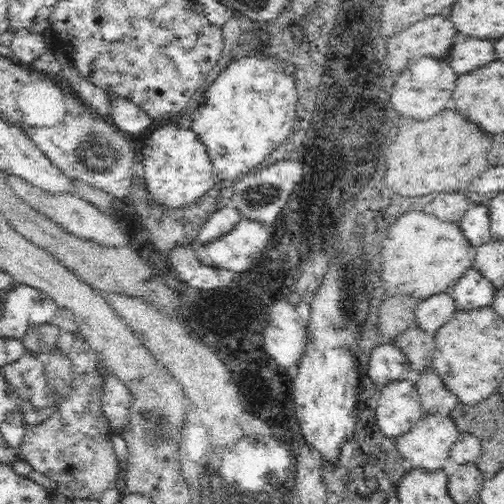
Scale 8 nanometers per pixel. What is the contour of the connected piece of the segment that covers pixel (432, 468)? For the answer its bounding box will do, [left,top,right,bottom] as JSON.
[394,415,458,473]

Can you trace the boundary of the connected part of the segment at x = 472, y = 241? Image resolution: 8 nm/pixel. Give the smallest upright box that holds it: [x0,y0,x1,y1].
[459,202,490,248]

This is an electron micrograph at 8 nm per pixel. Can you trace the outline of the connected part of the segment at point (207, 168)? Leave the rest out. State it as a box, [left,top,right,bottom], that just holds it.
[141,120,214,208]

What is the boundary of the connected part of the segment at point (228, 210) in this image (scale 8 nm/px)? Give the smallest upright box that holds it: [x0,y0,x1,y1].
[194,205,240,246]

